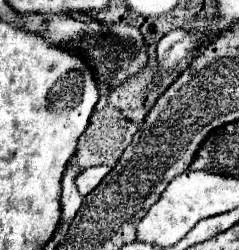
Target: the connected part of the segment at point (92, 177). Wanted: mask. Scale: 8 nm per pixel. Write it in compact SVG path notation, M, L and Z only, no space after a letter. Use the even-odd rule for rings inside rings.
M94 166L94 168L86 168L76 176L76 188L82 196L86 196L88 192L92 192L102 178L110 172L110 166Z

